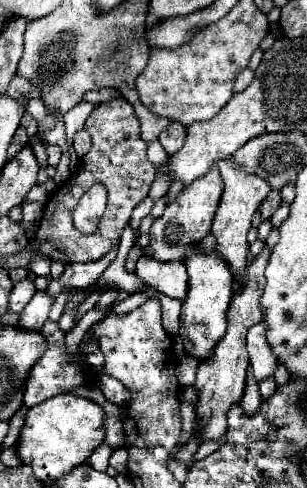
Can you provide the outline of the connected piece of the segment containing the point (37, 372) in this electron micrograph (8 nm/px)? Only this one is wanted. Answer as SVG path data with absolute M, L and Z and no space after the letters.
M47 320L45 322L45 328L41 328L41 334L45 336L45 342L47 342L47 350L45 354L33 364L31 372L29 372L29 378L27 378L27 386L25 386L25 406L31 408L35 404L41 404L45 402L47 398L53 398L61 392L65 392L67 388L75 388L75 386L81 386L83 382L89 380L89 374L93 374L91 366L87 366L85 362L85 354L83 354L83 348L85 348L85 340L79 348L79 352L75 354L69 354L67 348L65 348L65 332L57 326L57 322L51 322Z

